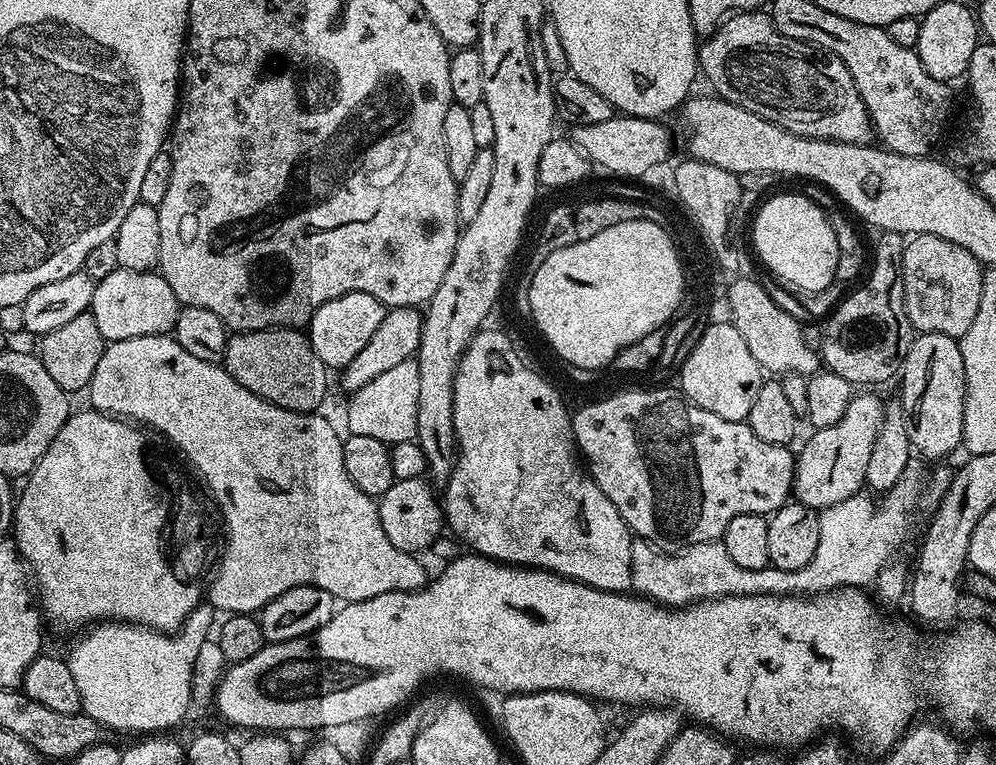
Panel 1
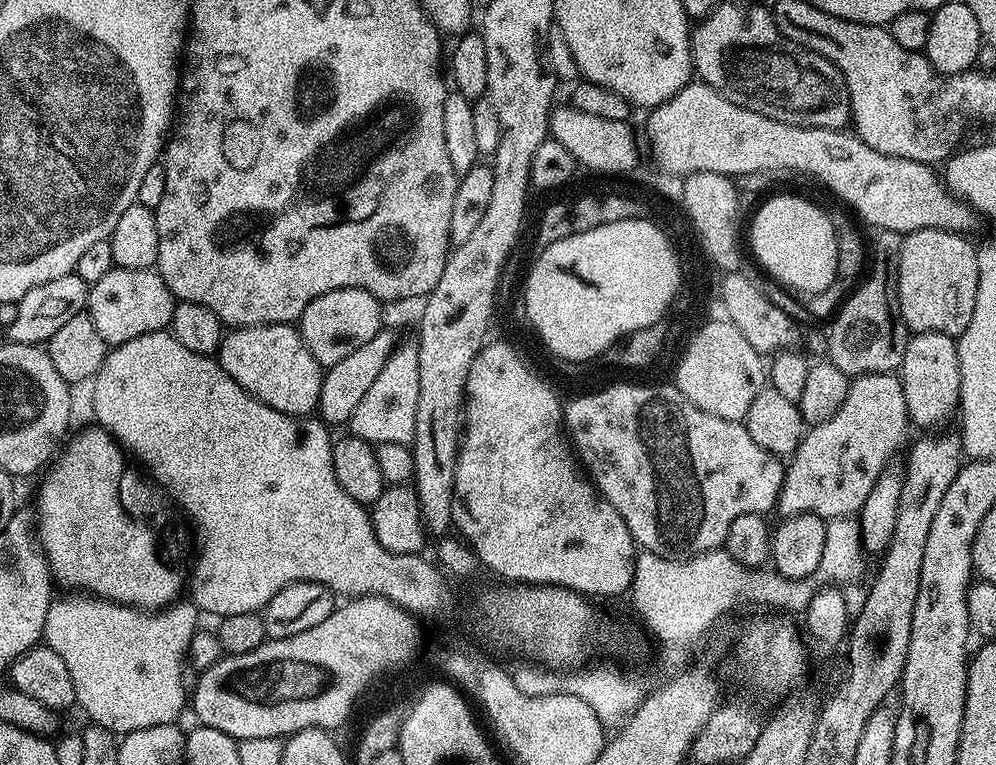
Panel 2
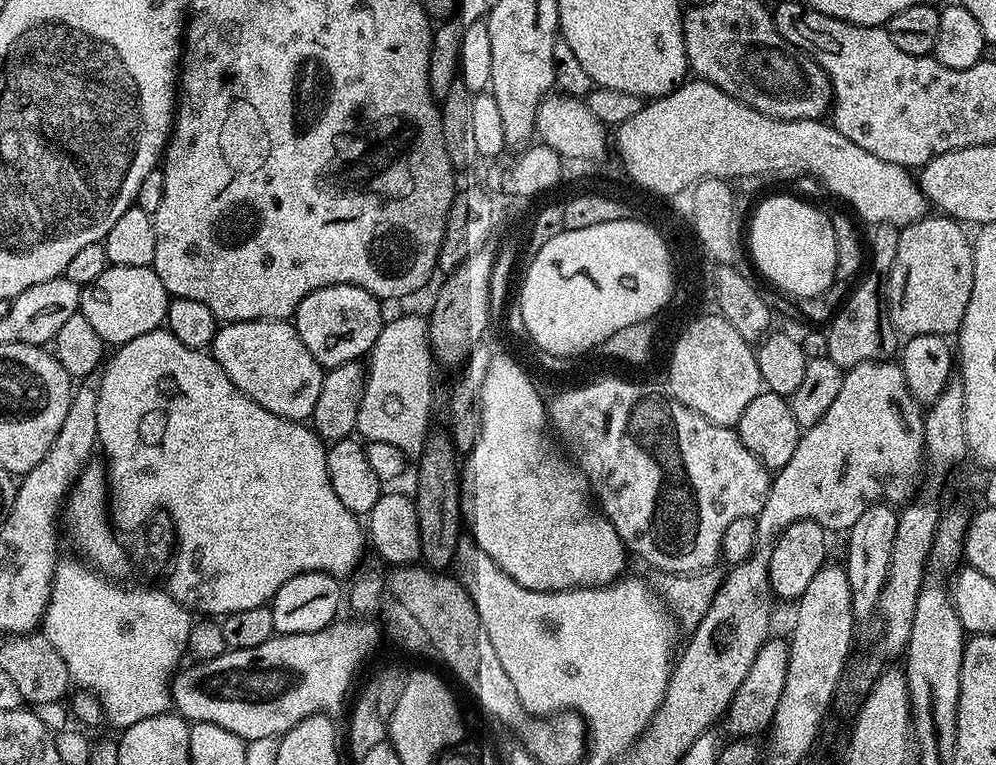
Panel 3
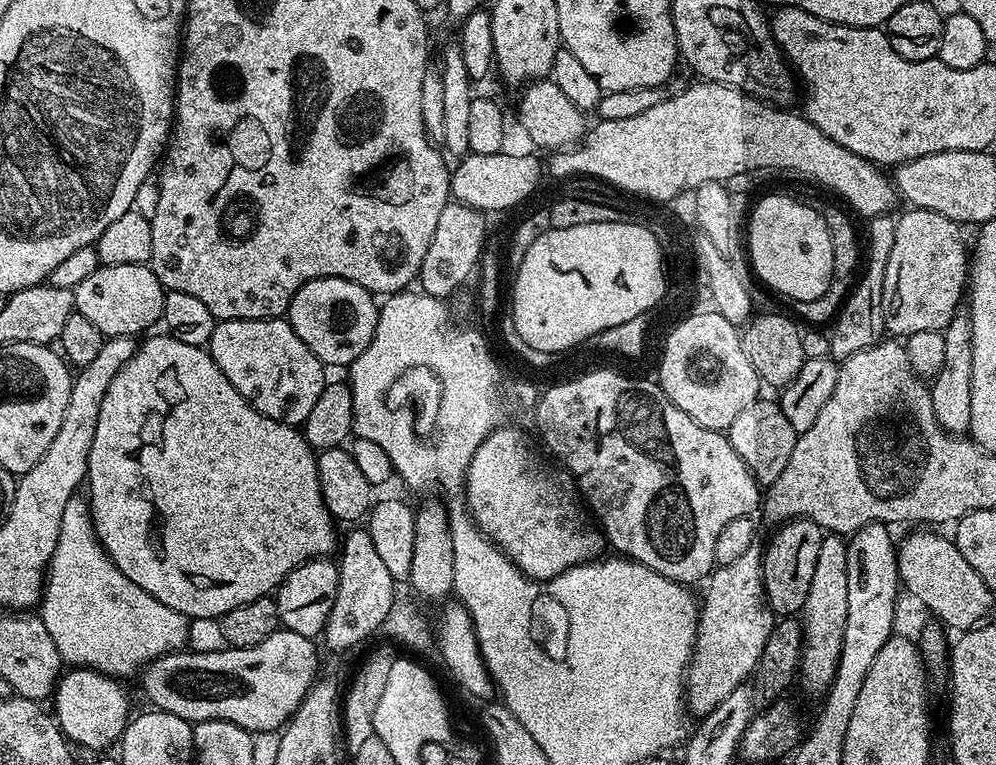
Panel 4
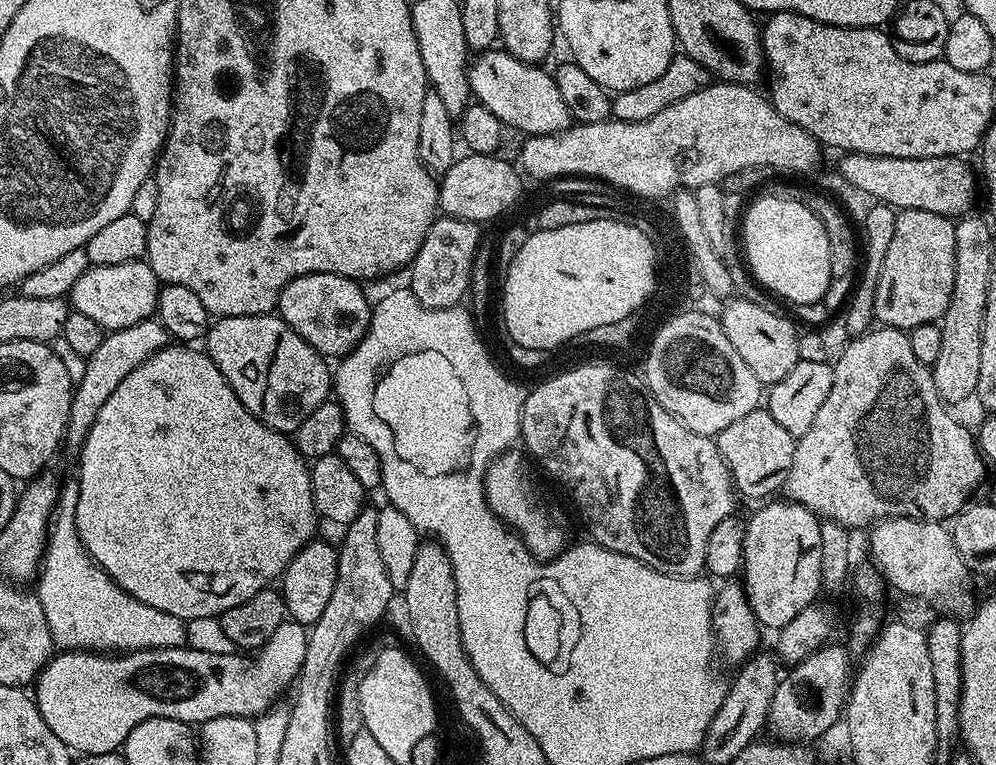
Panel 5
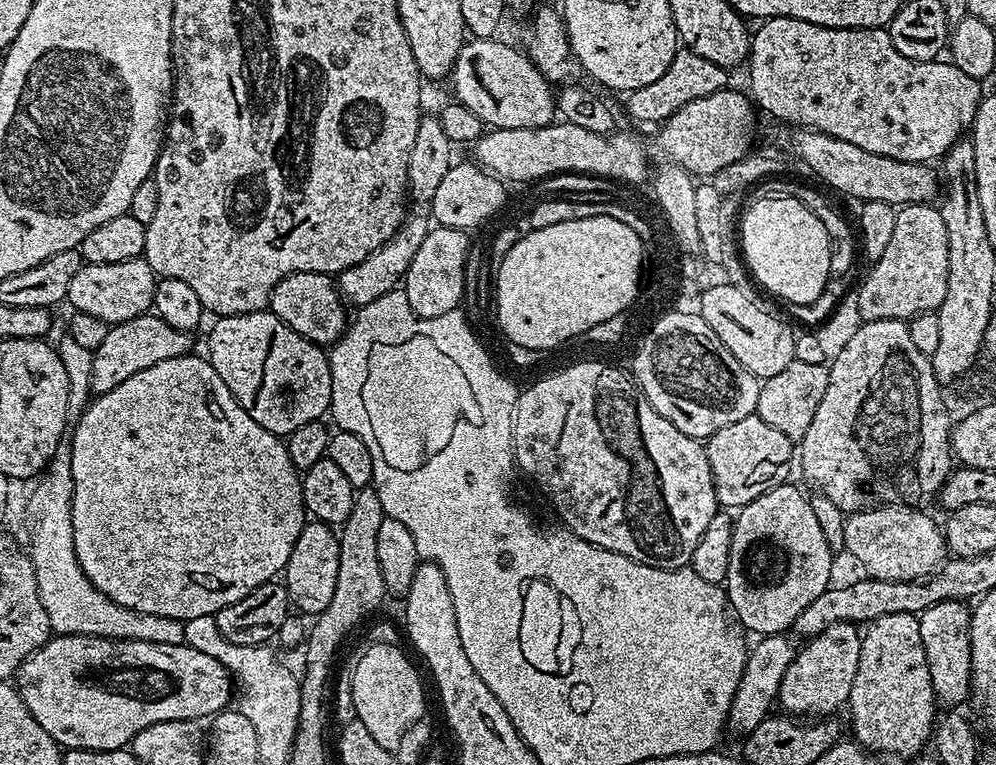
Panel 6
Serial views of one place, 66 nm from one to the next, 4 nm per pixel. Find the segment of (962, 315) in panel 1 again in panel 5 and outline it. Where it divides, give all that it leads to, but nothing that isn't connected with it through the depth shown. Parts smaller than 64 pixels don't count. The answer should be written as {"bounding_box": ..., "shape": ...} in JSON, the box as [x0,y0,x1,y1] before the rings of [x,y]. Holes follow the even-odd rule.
{"bounding_box":[872,210,955,330],"shape":[[[930,210],[897,211],[894,238],[890,238],[886,258],[882,258],[874,294],[872,315],[877,325],[911,330],[923,324],[934,324],[943,320],[946,306],[950,306],[950,294],[954,294],[955,229],[955,223],[949,217],[942,214],[930,214]]]}

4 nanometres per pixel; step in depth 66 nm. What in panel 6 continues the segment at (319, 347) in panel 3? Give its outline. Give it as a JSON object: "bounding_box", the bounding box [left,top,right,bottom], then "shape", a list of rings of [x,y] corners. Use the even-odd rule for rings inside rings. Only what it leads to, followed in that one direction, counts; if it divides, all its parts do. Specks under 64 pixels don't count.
{"bounding_box":[270,272,350,346],"shape":[[[295,272],[282,278],[274,286],[270,301],[270,311],[286,326],[290,326],[290,330],[321,346],[331,346],[343,336],[350,323],[350,316],[344,313],[344,308],[346,309],[346,301],[340,295],[337,281],[326,272]]]}

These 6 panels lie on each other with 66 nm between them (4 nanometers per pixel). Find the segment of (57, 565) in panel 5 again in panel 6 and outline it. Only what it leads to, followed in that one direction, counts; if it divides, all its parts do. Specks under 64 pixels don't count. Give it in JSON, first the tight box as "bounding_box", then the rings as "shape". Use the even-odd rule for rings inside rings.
{"bounding_box":[28,431,185,644],"shape":[[[64,431],[58,442],[58,450],[54,450],[50,462],[32,486],[32,493],[28,496],[28,516],[32,519],[30,555],[38,582],[38,598],[42,598],[42,606],[46,610],[46,618],[50,618],[53,633],[58,636],[105,636],[111,640],[145,640],[163,644],[183,644],[185,621],[162,618],[158,614],[142,614],[135,612],[133,608],[118,606],[118,602],[106,598],[106,594],[102,594],[102,590],[98,590],[86,578],[78,562],[78,554],[74,550],[74,514],[72,513],[74,470],[72,469],[71,431]]]}

